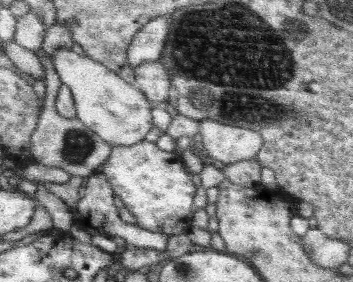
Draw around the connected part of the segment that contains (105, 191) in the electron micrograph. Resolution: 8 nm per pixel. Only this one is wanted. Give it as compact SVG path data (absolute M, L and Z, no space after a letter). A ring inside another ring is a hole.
M99 172L94 173L92 177L88 178L88 187L86 196L82 196L76 202L76 208L69 208L73 215L73 220L87 220L88 231L98 235L105 235L109 237L120 237L124 239L127 247L135 248L153 248L164 252L168 243L169 236L166 234L151 232L150 230L139 228L136 225L127 224L123 222L118 215L118 207L114 205L114 194L110 184L106 178Z

